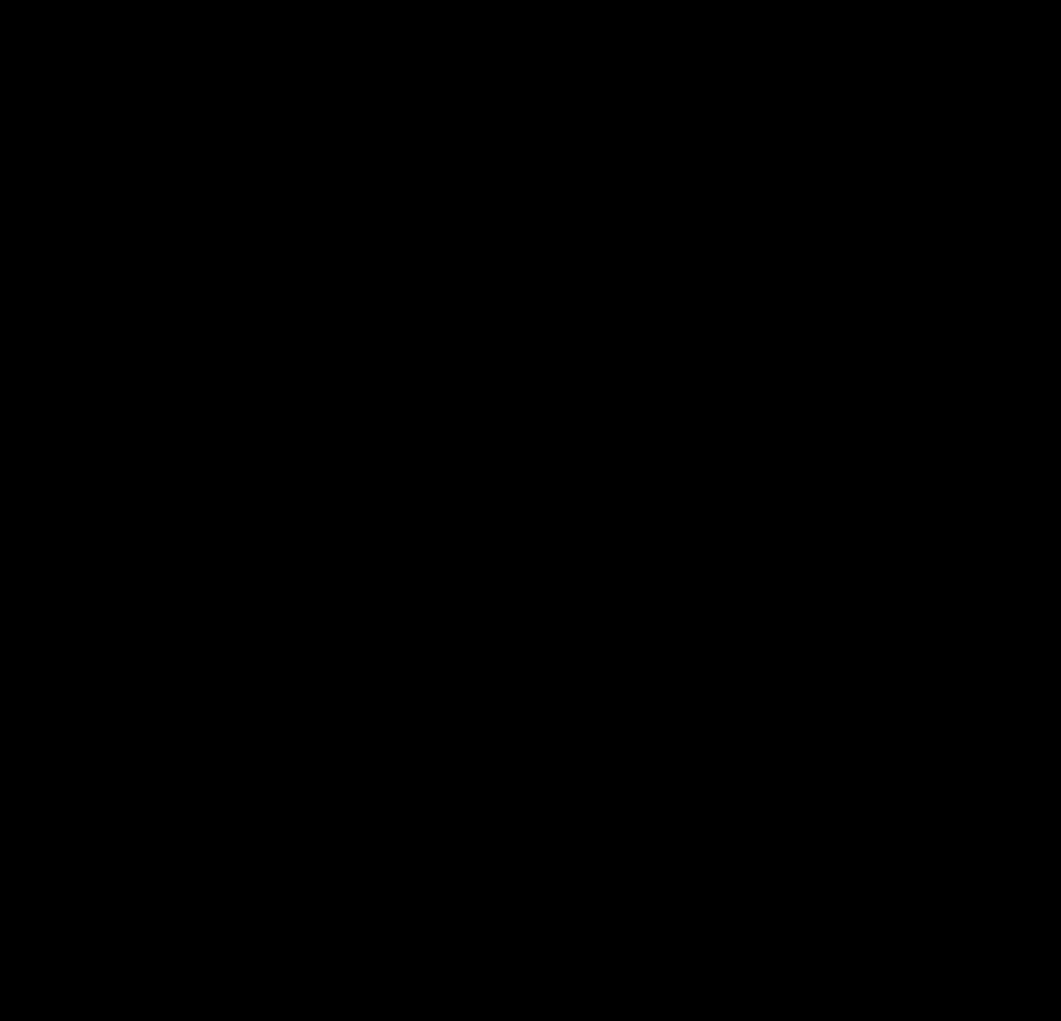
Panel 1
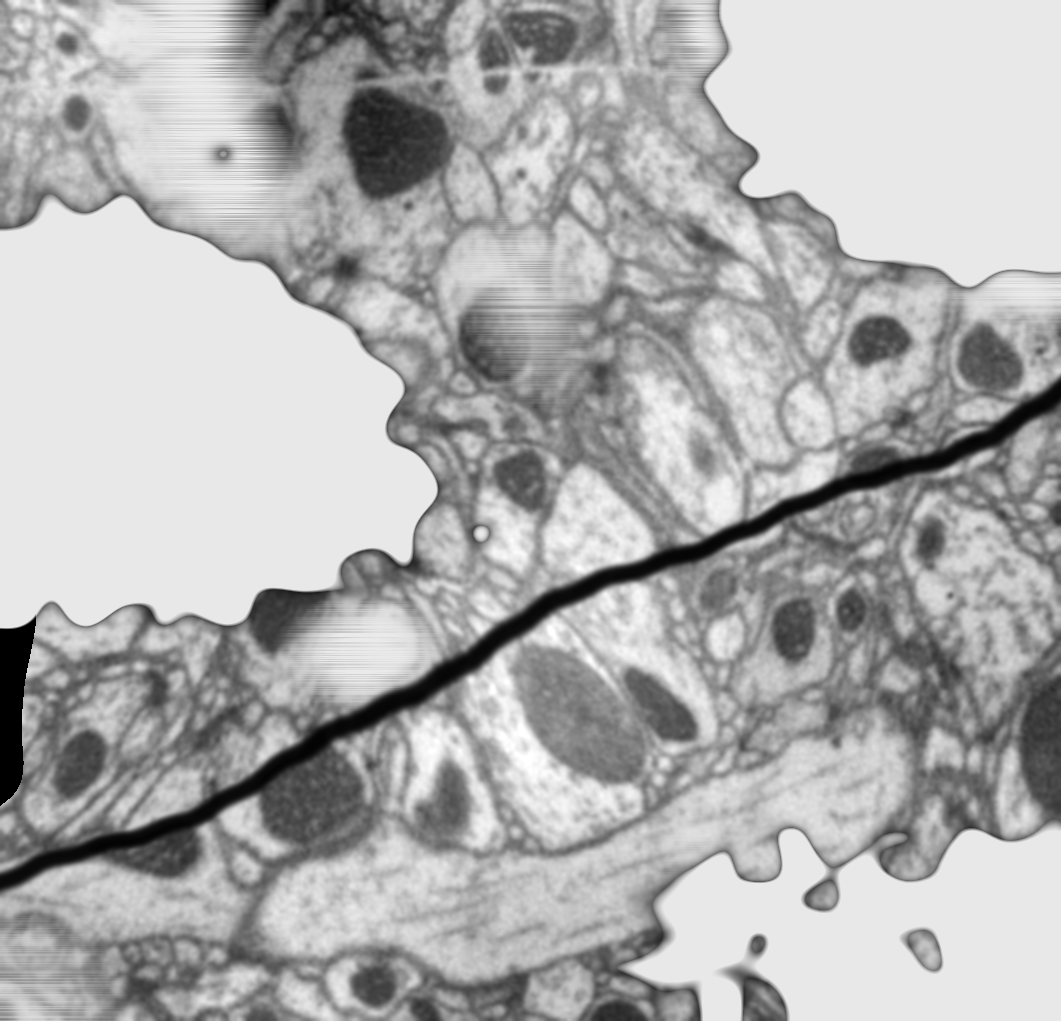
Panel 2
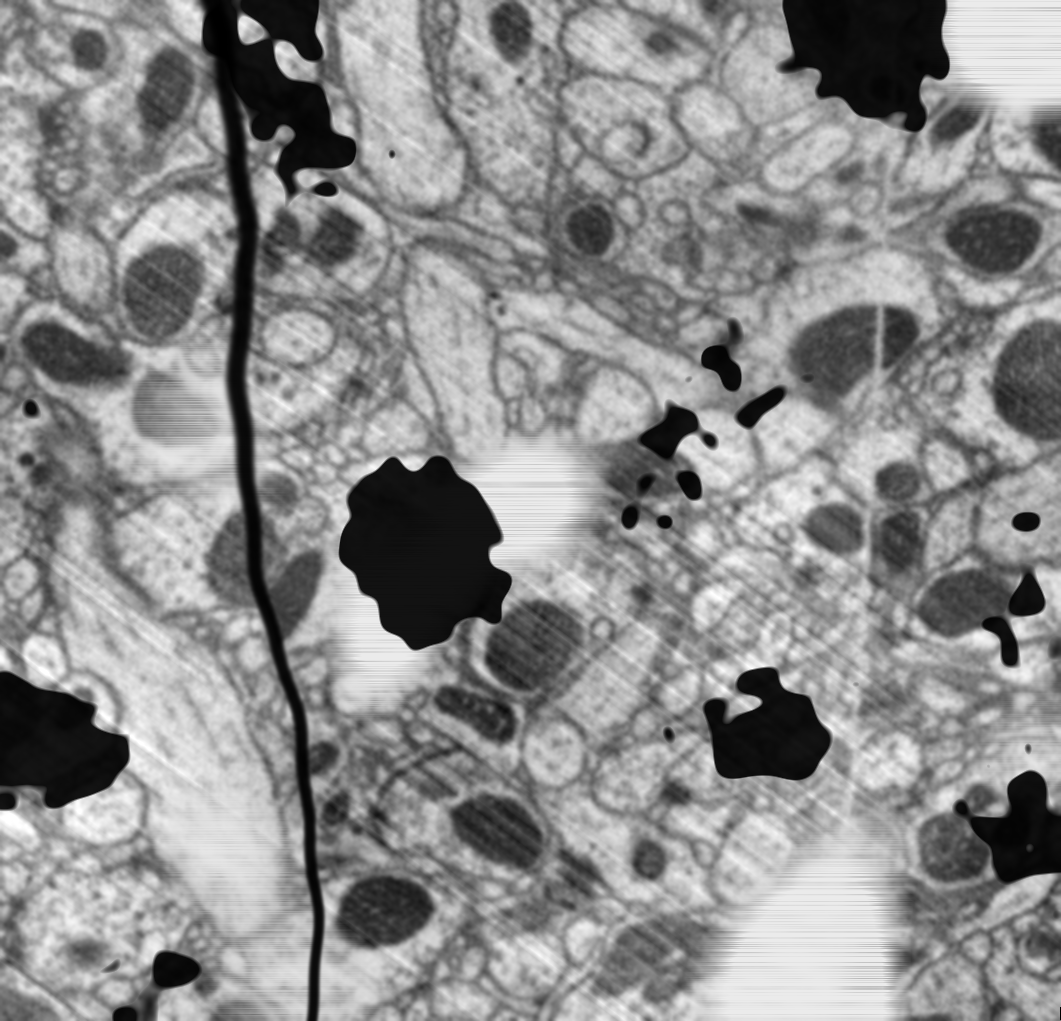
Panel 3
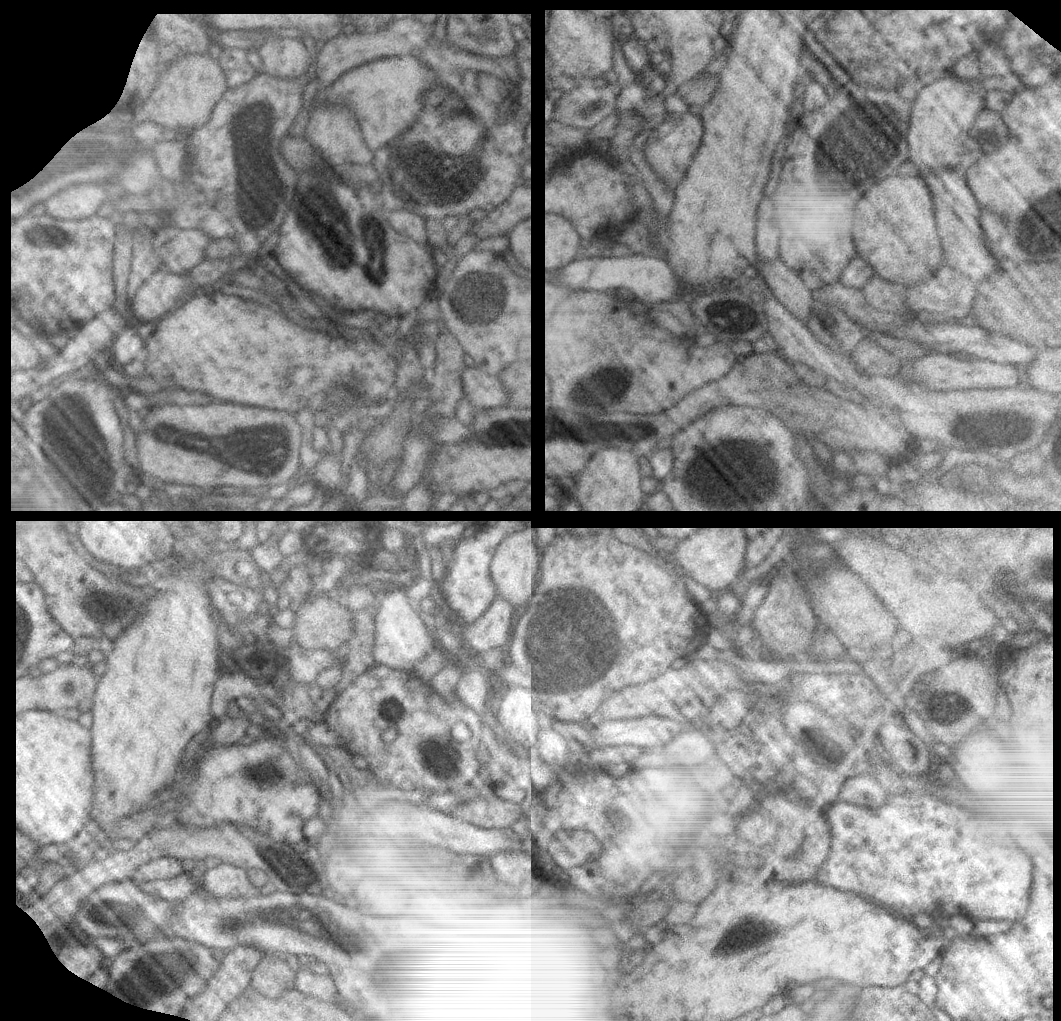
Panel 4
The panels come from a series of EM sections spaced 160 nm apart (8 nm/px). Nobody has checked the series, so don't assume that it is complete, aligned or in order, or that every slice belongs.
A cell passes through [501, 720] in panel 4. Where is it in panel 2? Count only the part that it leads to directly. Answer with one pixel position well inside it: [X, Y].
[809, 420]

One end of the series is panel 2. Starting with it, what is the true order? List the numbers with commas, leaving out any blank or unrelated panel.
2, 3, 4

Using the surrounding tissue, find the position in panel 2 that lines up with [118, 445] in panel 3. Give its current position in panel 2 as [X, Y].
[483, 869]

